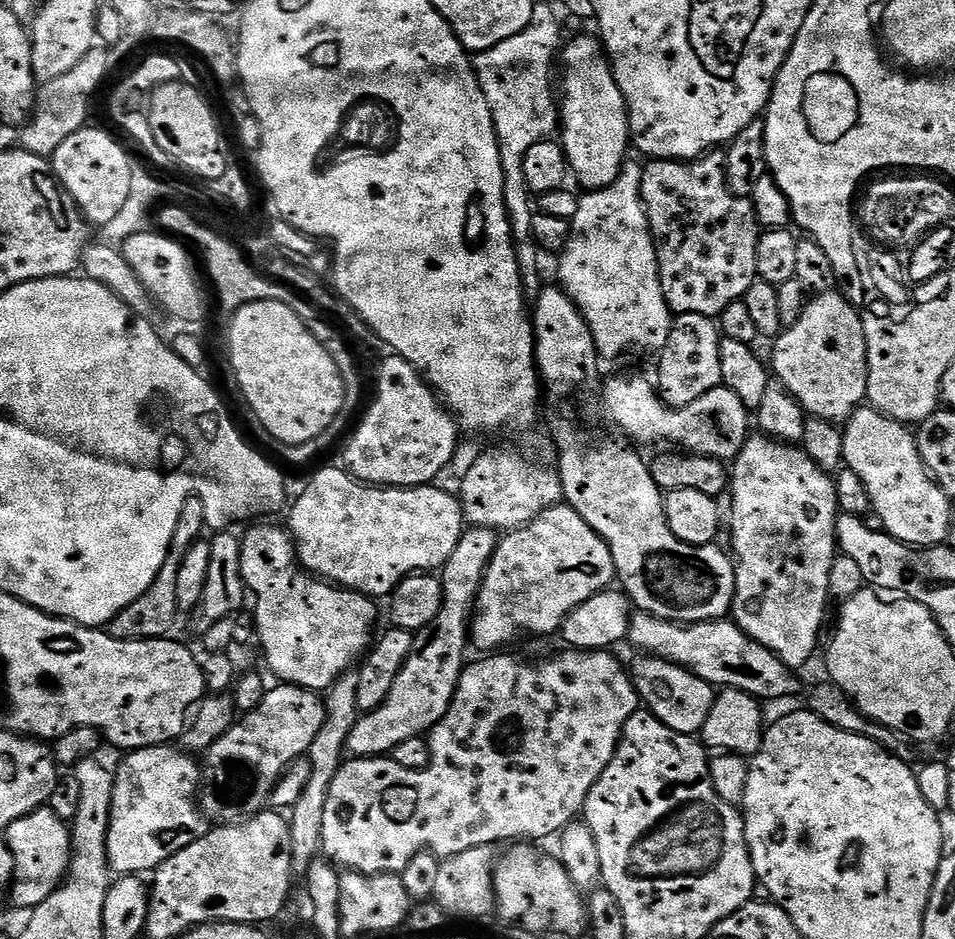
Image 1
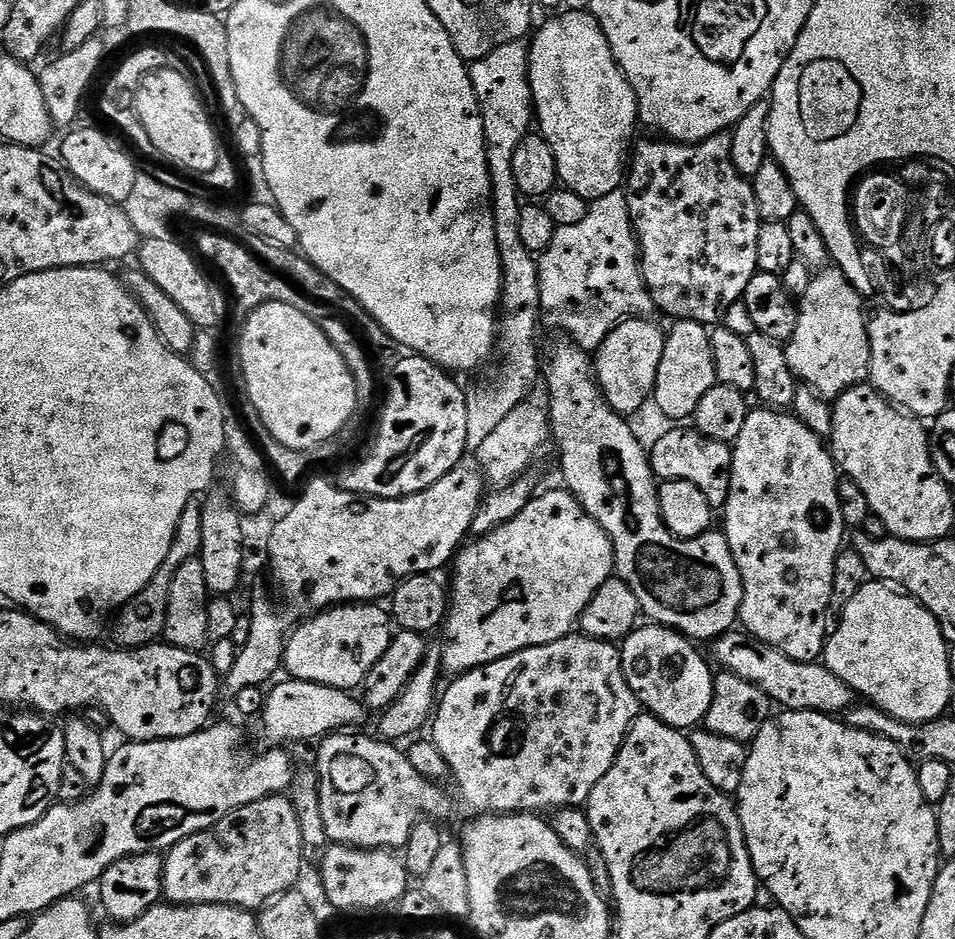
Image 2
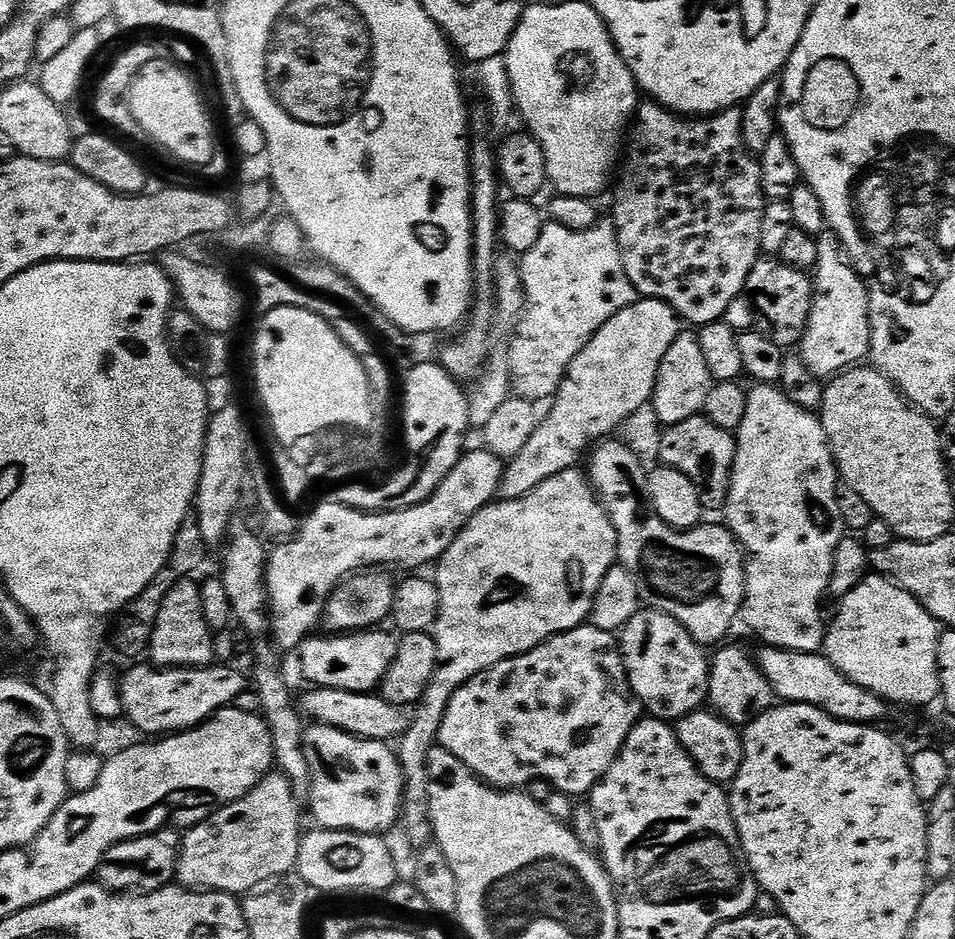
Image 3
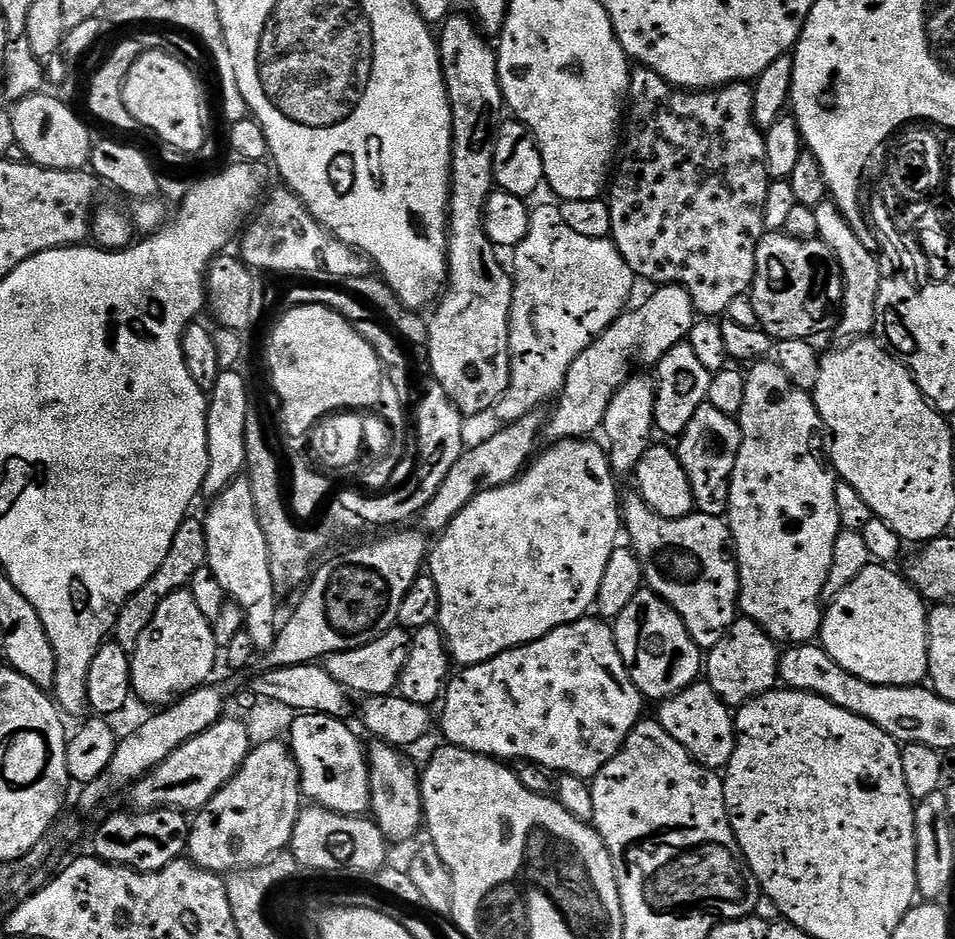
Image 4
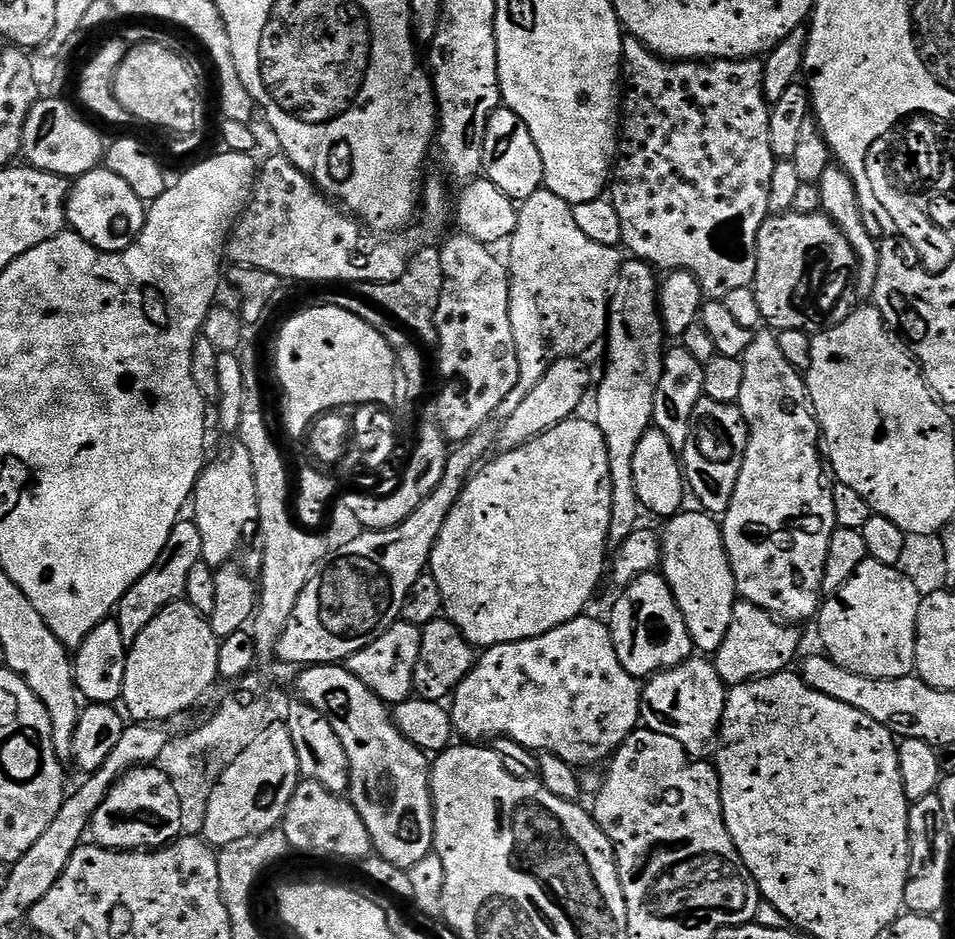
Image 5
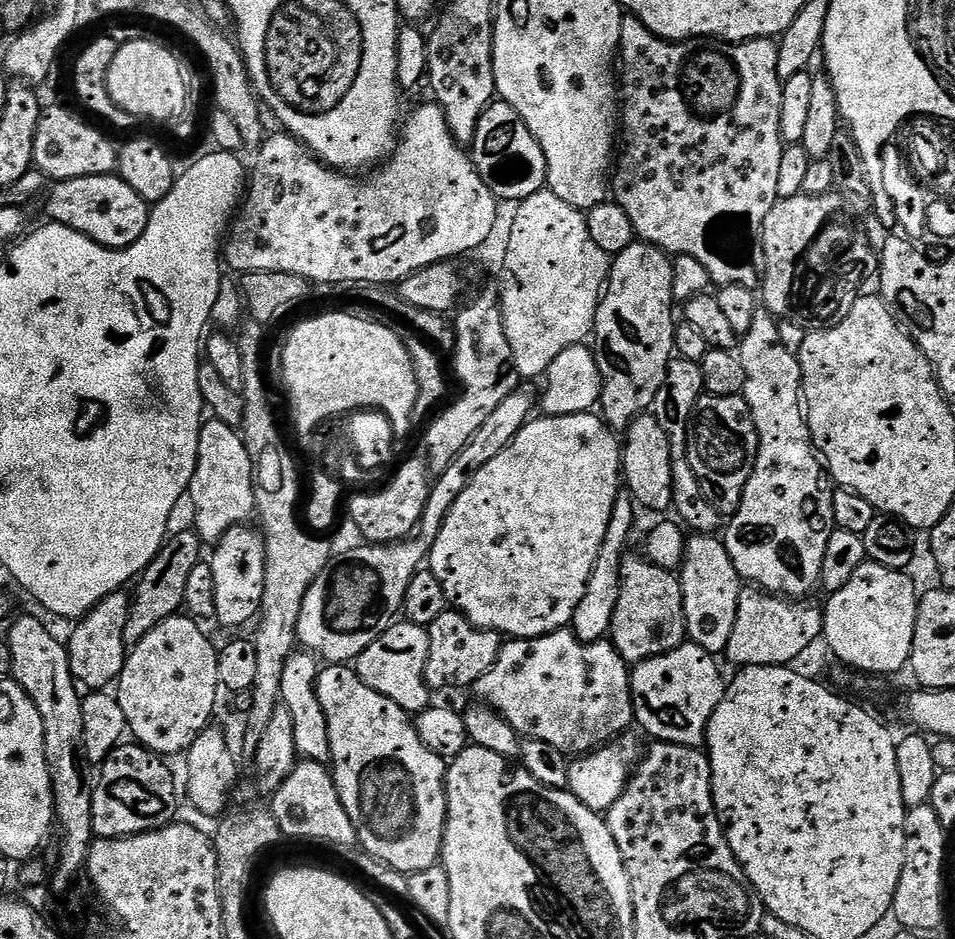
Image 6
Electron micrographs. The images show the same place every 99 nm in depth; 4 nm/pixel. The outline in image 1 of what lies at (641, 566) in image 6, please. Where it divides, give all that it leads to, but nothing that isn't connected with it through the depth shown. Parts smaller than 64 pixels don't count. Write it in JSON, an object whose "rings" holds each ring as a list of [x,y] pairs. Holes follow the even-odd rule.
{"rings":[[[640,654],[637,657],[632,668],[630,664],[630,675],[643,707],[654,713],[663,724],[670,726],[670,730],[696,736],[710,715],[710,706],[714,706],[717,689],[681,664],[673,664],[660,656]]]}

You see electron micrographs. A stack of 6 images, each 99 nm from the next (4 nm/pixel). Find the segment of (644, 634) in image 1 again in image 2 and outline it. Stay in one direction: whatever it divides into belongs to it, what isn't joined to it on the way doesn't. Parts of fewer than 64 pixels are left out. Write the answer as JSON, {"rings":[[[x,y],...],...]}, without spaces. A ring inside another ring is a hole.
{"rings":[[[729,630],[711,641],[711,659],[726,672],[738,674],[738,678],[746,678],[758,690],[768,695],[773,705],[794,712],[826,712],[842,714],[845,709],[853,707],[854,693],[850,685],[842,682],[823,663],[804,664],[800,660],[782,654],[777,648],[755,640],[743,630]]]}

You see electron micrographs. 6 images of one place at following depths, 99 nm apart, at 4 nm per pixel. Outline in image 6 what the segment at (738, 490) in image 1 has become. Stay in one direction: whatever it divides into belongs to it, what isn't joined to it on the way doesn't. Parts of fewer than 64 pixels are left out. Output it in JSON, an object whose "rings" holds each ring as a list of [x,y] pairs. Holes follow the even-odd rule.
{"rings":[[[757,307],[750,330],[746,330],[746,334],[738,340],[738,355],[742,370],[746,370],[746,386],[742,395],[750,406],[760,445],[738,510],[727,521],[722,539],[741,581],[777,596],[804,598],[812,587],[815,589],[819,585],[826,542],[830,542],[830,534],[834,530],[834,510],[832,492],[820,481],[822,460],[812,443],[806,412],[802,407],[804,375],[800,369],[800,357],[786,350],[786,345],[778,335],[779,325],[780,320],[767,308]]]}

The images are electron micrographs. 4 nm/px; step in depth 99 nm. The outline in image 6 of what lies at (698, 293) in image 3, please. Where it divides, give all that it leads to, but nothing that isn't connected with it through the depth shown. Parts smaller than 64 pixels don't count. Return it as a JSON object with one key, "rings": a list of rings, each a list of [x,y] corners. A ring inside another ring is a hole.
{"rings":[[[631,14],[624,16],[624,21],[620,27],[618,64],[621,69],[624,67],[624,76],[622,72],[622,143],[619,145],[618,159],[615,161],[614,171],[610,176],[611,195],[614,197],[614,203],[626,214],[626,218],[630,218],[630,226],[632,227],[633,233],[635,233],[643,243],[653,244],[654,246],[663,248],[665,252],[671,254],[673,257],[689,256],[690,258],[698,258],[698,262],[702,262],[702,266],[706,266],[709,281],[716,286],[729,284],[730,286],[746,286],[747,288],[756,290],[759,289],[762,284],[764,244],[760,241],[760,231],[764,228],[766,214],[770,214],[770,210],[776,205],[777,200],[780,199],[780,195],[778,194],[778,165],[782,162],[782,154],[786,147],[784,139],[782,138],[782,130],[780,129],[780,123],[782,122],[782,90],[784,89],[784,85],[778,74],[779,49],[779,43],[772,38],[766,40],[741,40],[739,42],[713,42],[708,38],[693,38],[678,41],[662,40],[659,36],[655,36],[637,16]]]}

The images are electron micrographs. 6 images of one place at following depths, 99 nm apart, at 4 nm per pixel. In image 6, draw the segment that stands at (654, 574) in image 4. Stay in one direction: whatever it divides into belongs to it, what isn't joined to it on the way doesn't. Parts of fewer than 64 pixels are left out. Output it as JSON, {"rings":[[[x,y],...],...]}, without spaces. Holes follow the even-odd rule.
{"rings":[[[712,534],[689,535],[684,545],[684,563],[678,569],[678,579],[684,599],[687,639],[713,654],[727,653],[734,618],[738,614],[742,581],[723,539]]]}

